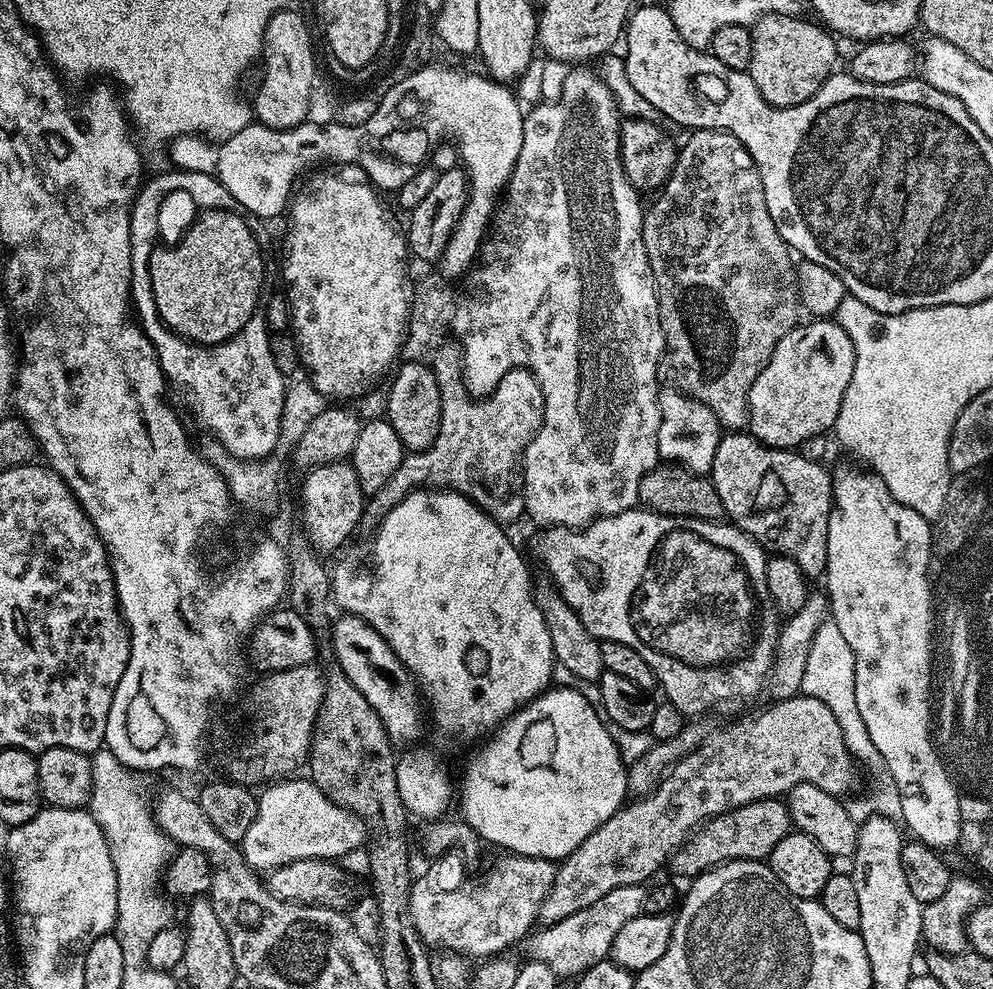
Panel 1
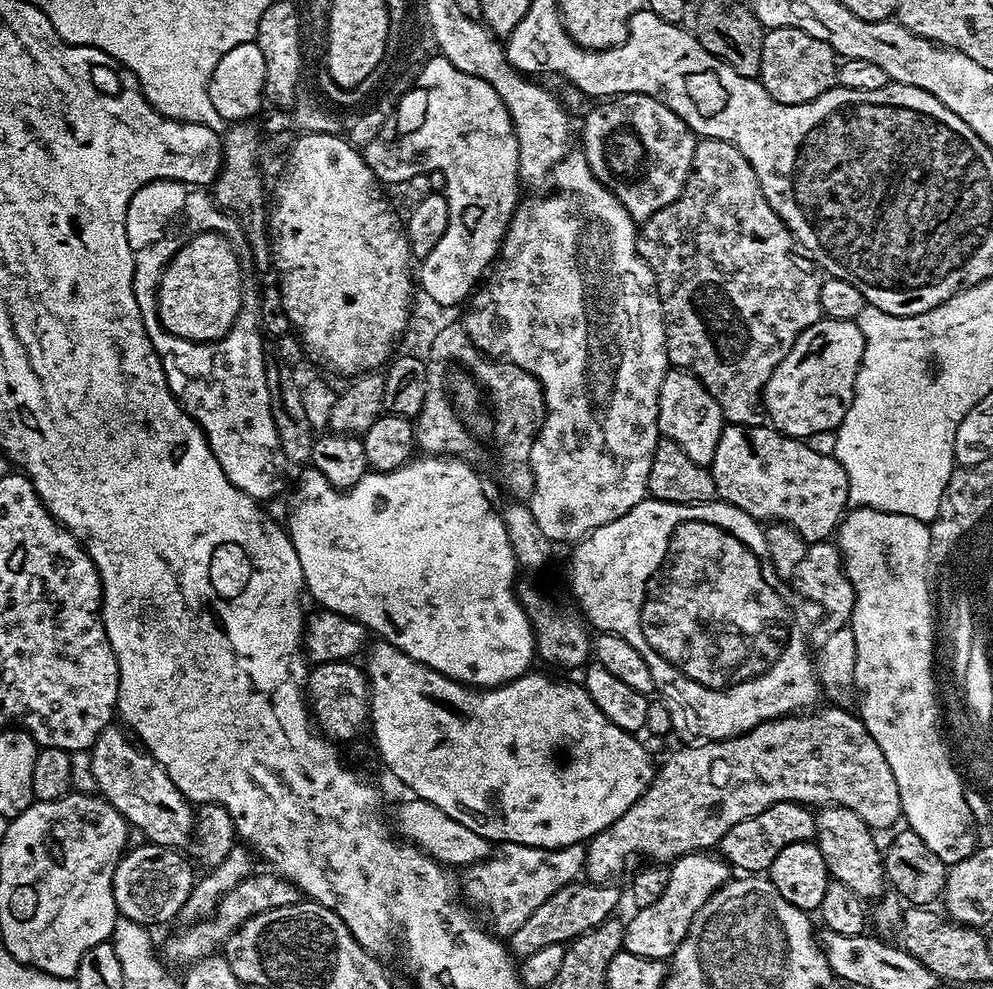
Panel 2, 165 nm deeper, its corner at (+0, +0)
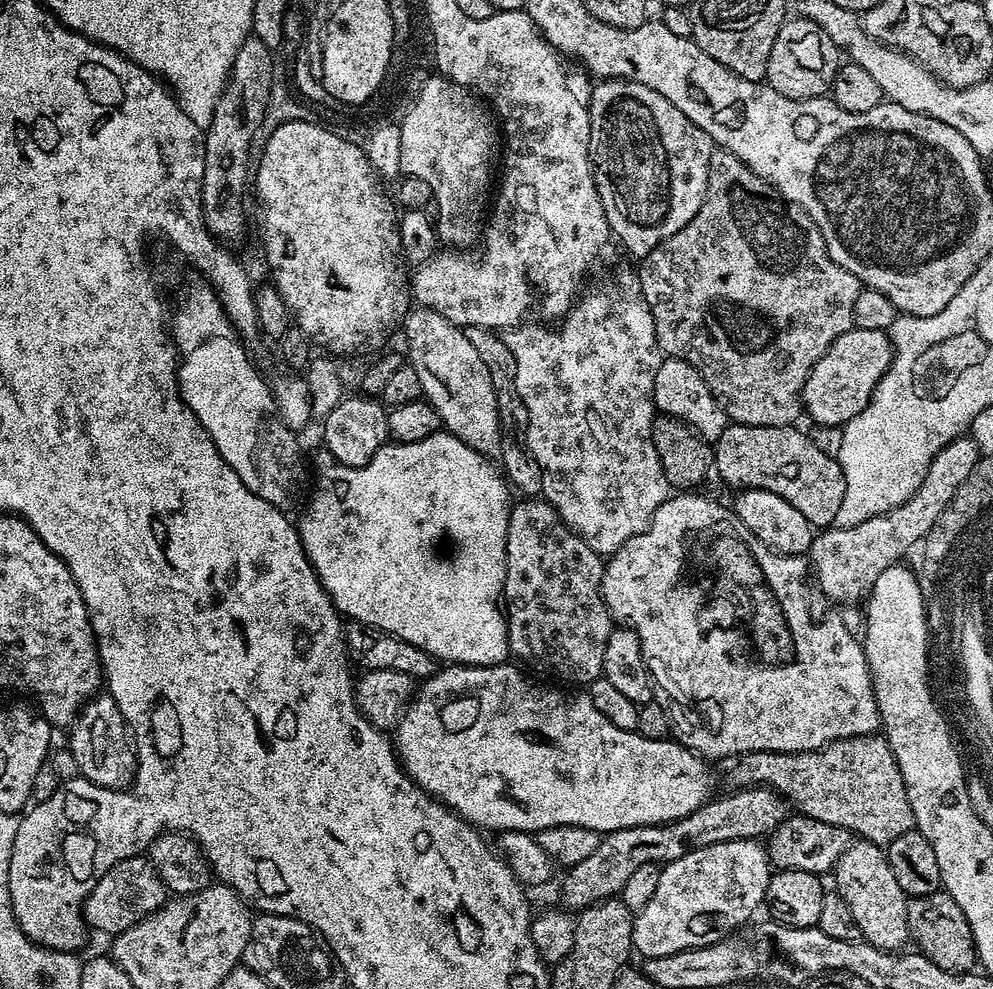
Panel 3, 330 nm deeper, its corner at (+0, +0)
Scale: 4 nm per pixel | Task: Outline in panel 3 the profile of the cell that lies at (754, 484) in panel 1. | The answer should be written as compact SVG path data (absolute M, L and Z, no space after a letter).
M729 423L728 429L714 444L714 472L735 490L757 488L786 498L794 510L798 510L811 522L813 529L824 530L835 525L838 518L838 510L842 507L842 498L846 494L846 478L840 469L839 459L822 454L822 450L814 446L811 435L804 433L803 436L798 429L796 426L771 428Z

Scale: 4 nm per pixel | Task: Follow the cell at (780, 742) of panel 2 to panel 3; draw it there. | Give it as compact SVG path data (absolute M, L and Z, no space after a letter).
M883 735L851 736L845 740L836 740L833 744L827 744L826 747L821 748L819 752L746 752L735 761L735 764L737 785L763 785L765 788L773 788L773 790L779 792L785 800L794 805L797 813L814 818L818 822L830 822L830 826L842 826L857 837L871 840L874 844L887 846L890 842L894 842L894 838L898 838L898 834L906 834L907 832L913 831L914 819L912 817L912 803L908 797L908 787L902 776L902 770L894 758L894 754L890 750L888 741L884 739Z

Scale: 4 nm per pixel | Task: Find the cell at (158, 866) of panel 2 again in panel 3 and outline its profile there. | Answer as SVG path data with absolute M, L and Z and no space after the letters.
M133 854L125 860L117 860L111 870L102 874L94 890L87 893L83 914L91 927L93 924L104 932L119 934L158 911L169 896L168 889L164 887L162 878L147 855Z

